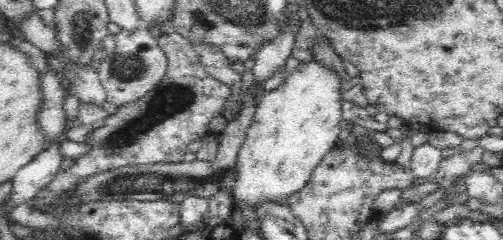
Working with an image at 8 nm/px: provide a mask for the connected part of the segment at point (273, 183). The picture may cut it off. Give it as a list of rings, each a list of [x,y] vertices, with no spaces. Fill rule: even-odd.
[[[300,62],[295,72],[286,76],[281,85],[267,91],[256,104],[247,138],[235,157],[232,172],[232,195],[235,208],[257,208],[261,204],[282,204],[303,190],[313,170],[326,154],[337,146],[339,122],[342,120],[341,86],[338,76],[319,62]]]

